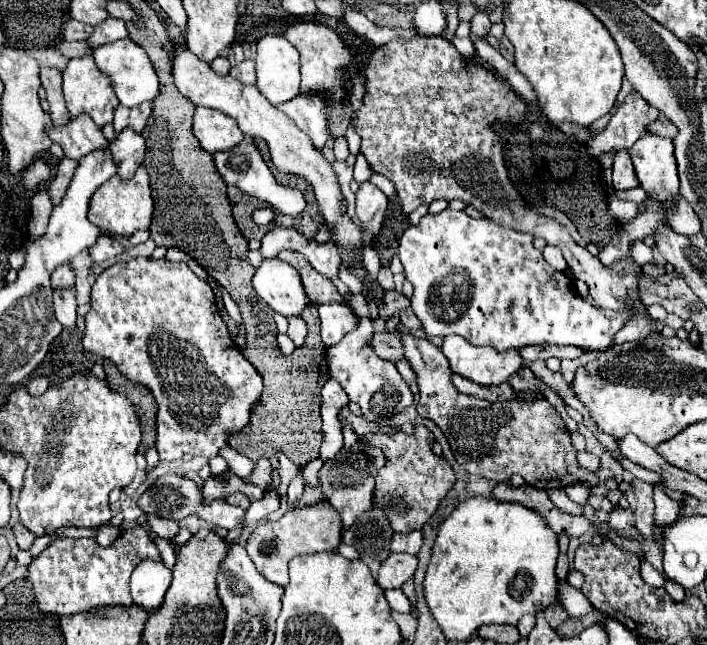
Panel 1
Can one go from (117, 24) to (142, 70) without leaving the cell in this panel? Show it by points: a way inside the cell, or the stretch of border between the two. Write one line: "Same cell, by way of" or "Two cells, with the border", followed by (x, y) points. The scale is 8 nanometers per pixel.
Two cells, with the border (93, 50), (95, 50), (97, 47), (100, 47), (101, 45), (106, 45), (107, 43), (114, 43), (115, 41), (125, 39), (125, 37), (128, 36)

